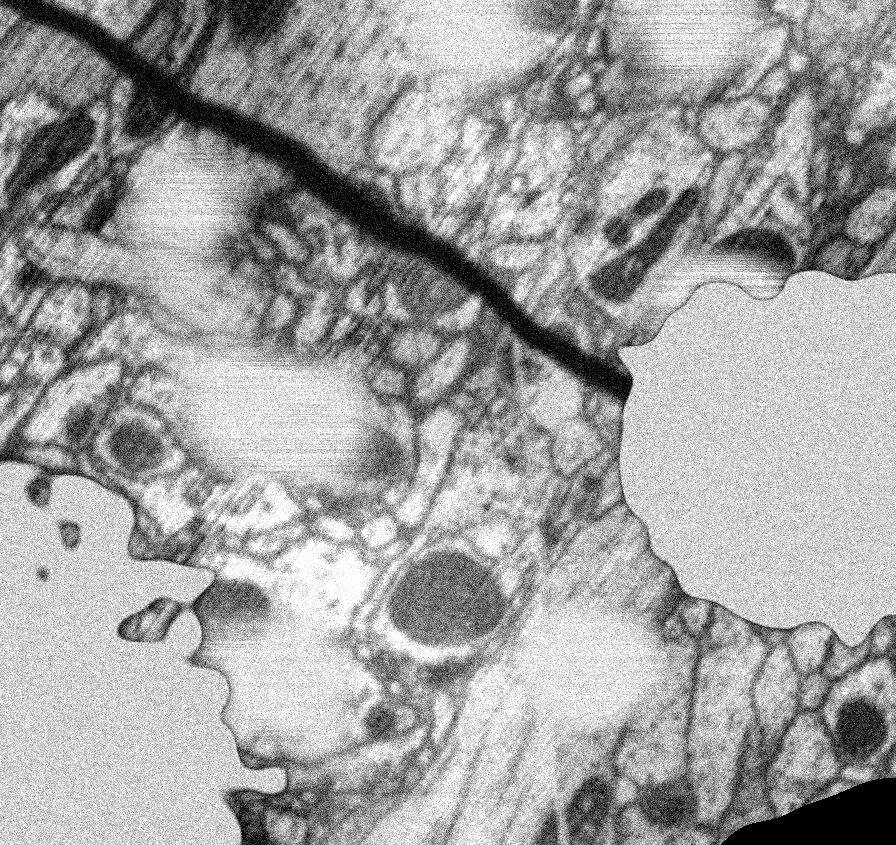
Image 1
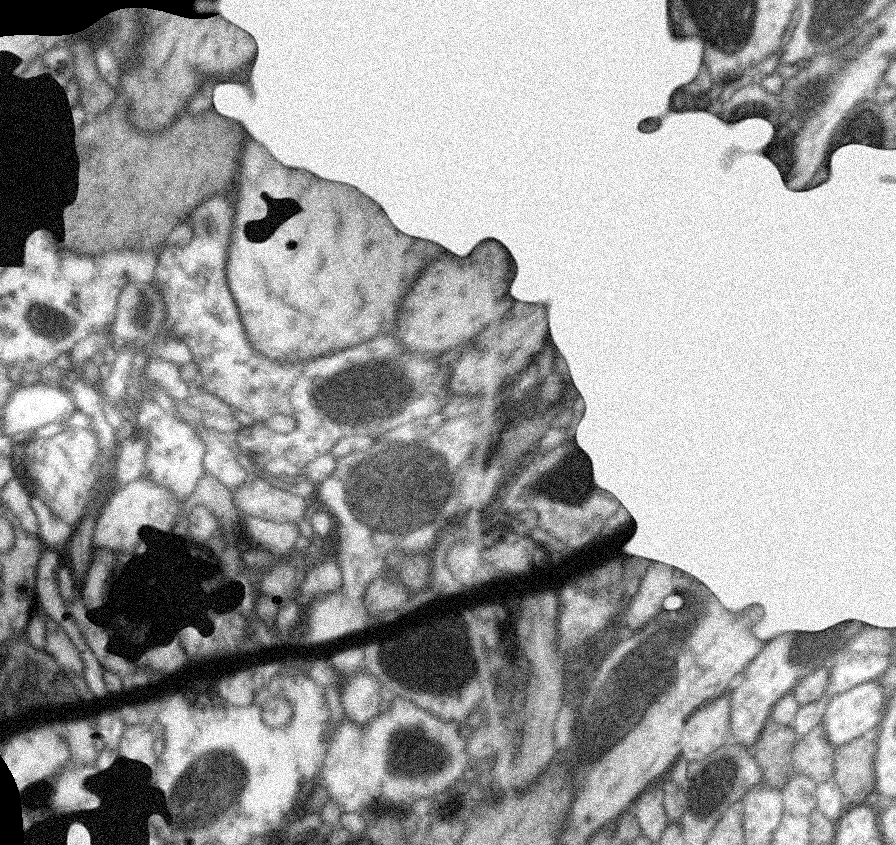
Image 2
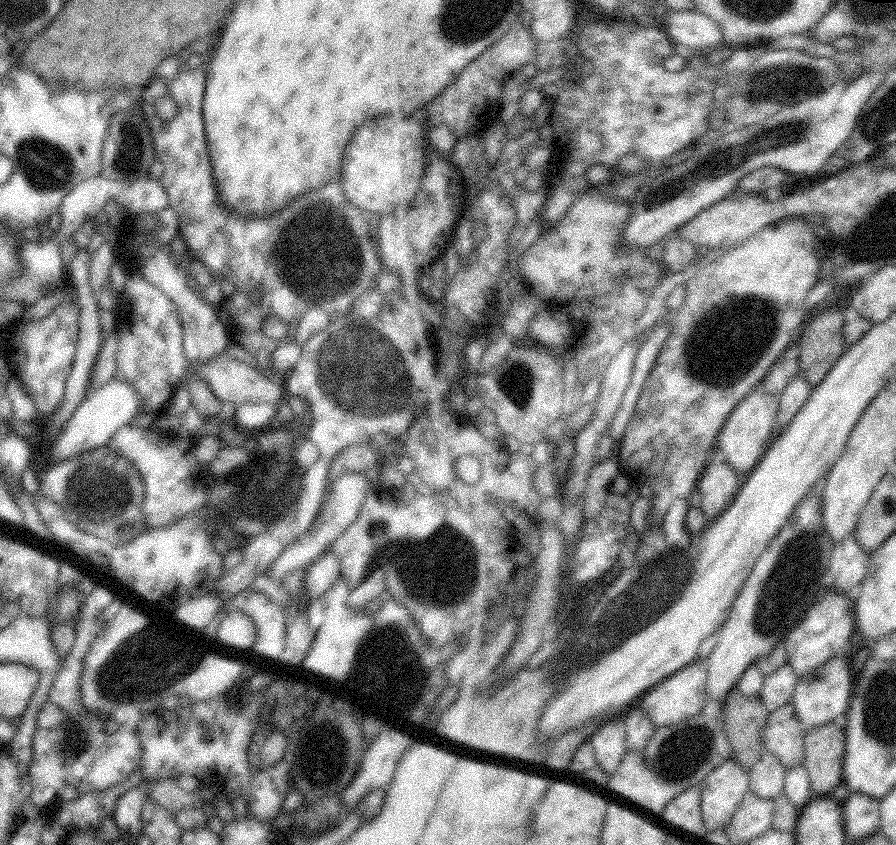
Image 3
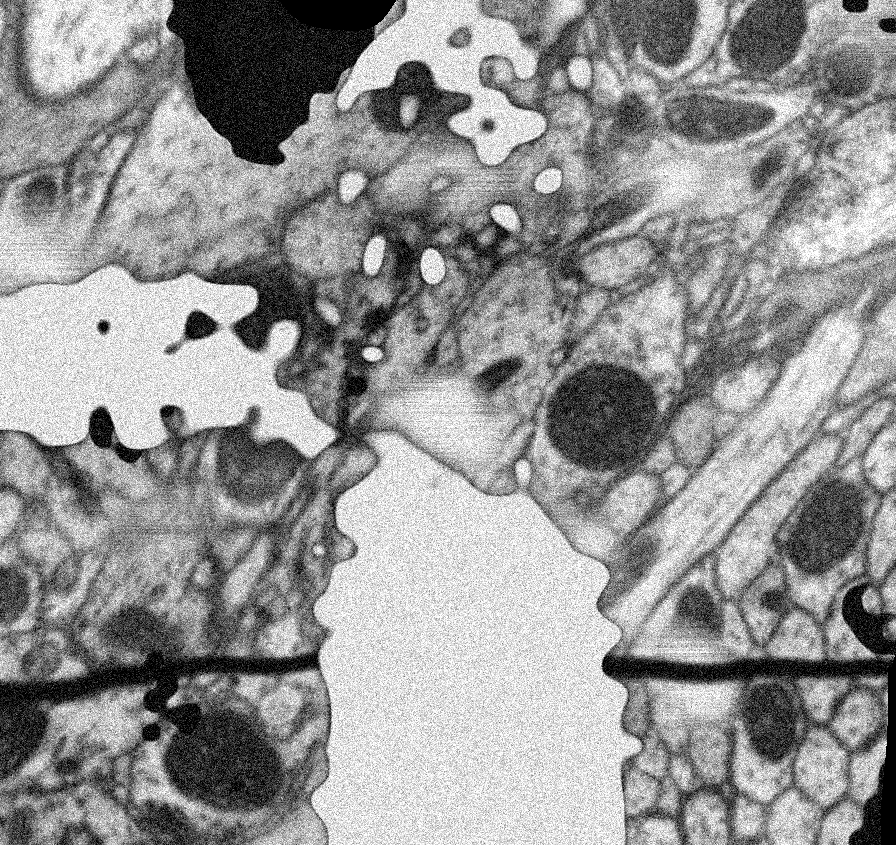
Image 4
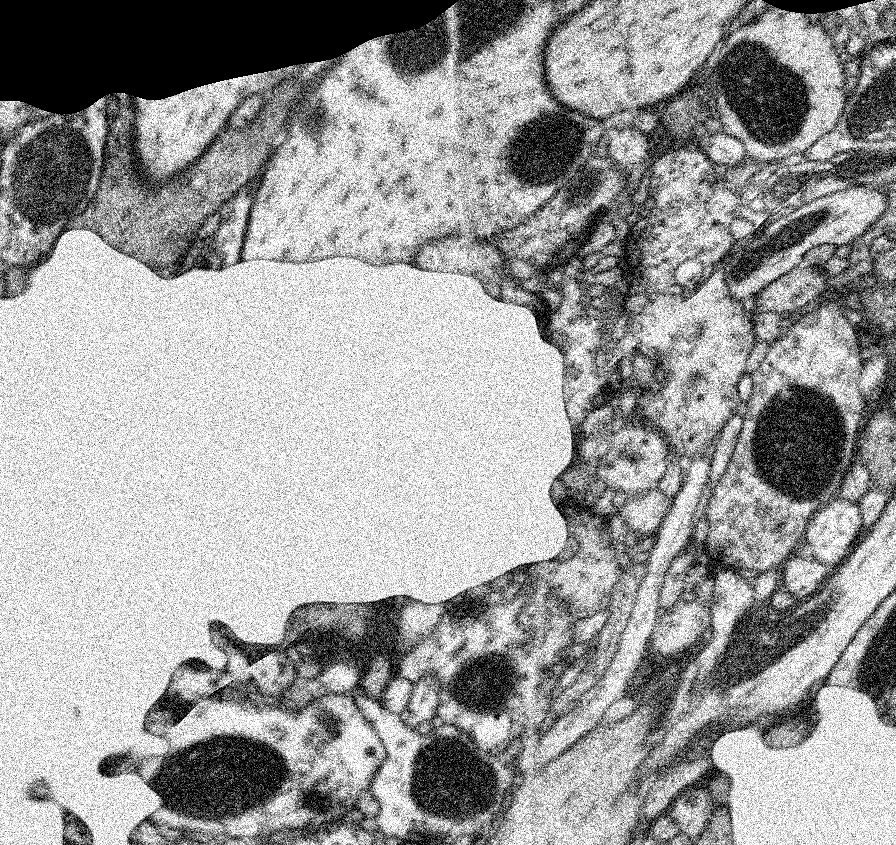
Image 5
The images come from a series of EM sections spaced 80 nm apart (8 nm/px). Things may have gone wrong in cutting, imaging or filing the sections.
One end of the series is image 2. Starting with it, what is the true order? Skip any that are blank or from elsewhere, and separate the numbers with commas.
2, 3, 5, 4, 1

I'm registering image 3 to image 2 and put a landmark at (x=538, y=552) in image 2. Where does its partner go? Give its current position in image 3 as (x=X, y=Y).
(x=497, y=445)

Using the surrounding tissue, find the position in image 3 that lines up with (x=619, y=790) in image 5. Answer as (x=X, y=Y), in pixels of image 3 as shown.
(x=550, y=711)

